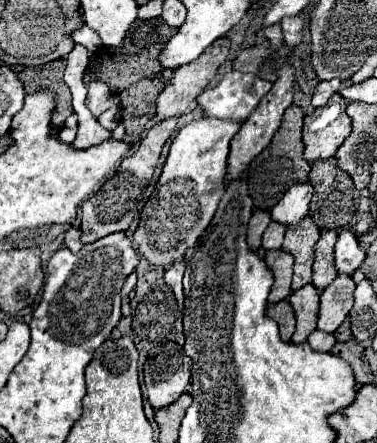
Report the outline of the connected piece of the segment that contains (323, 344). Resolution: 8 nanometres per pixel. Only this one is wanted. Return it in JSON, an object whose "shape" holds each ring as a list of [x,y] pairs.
{"shape":[[[314,330],[310,336],[308,336],[308,344],[318,350],[318,352],[330,352],[336,344],[334,336],[332,334],[326,334],[326,332],[320,332],[320,330]]]}

